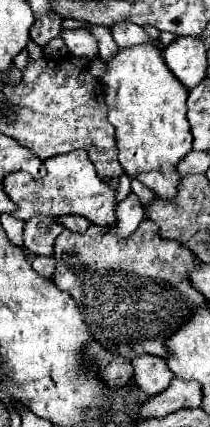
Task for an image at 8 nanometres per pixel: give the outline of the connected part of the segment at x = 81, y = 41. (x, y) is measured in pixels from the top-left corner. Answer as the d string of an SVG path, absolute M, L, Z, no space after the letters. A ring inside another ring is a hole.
M67 29L61 37L67 43L71 55L97 59L97 39L93 39L89 29Z

